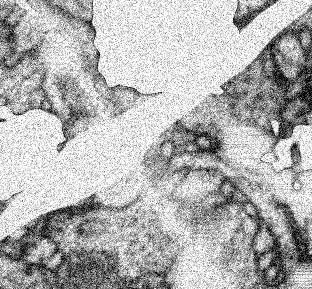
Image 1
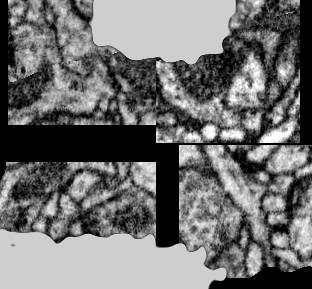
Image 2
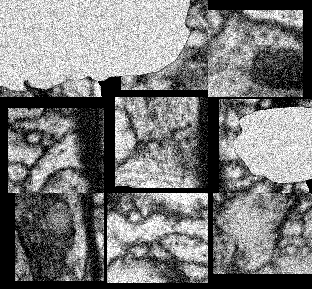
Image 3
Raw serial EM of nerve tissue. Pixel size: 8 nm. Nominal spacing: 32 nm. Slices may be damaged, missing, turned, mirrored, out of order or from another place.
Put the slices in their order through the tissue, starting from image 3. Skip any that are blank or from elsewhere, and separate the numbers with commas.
3, 1, 2

